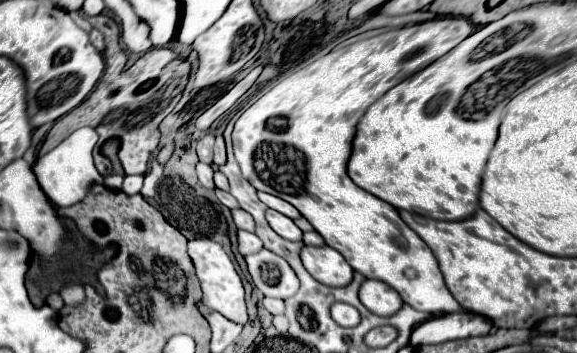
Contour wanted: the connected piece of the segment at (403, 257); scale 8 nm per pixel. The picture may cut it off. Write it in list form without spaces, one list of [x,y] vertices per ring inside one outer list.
[[[441,17],[419,25],[391,29],[347,47],[337,47],[311,65],[279,77],[277,83],[237,119],[233,129],[235,157],[241,165],[243,177],[257,191],[267,191],[293,203],[301,211],[301,215],[315,227],[315,231],[321,233],[325,243],[337,249],[357,273],[365,275],[367,279],[379,279],[387,283],[401,295],[407,305],[431,315],[445,315],[463,309],[445,287],[439,263],[427,243],[421,241],[417,233],[413,233],[413,229],[401,219],[399,211],[393,205],[377,199],[349,179],[347,159],[351,155],[355,125],[359,123],[367,107],[375,103],[381,95],[385,95],[391,87],[399,85],[407,77],[415,75],[417,71],[425,69],[427,65],[449,53],[463,39],[475,33],[475,29],[477,27],[467,17]]]

